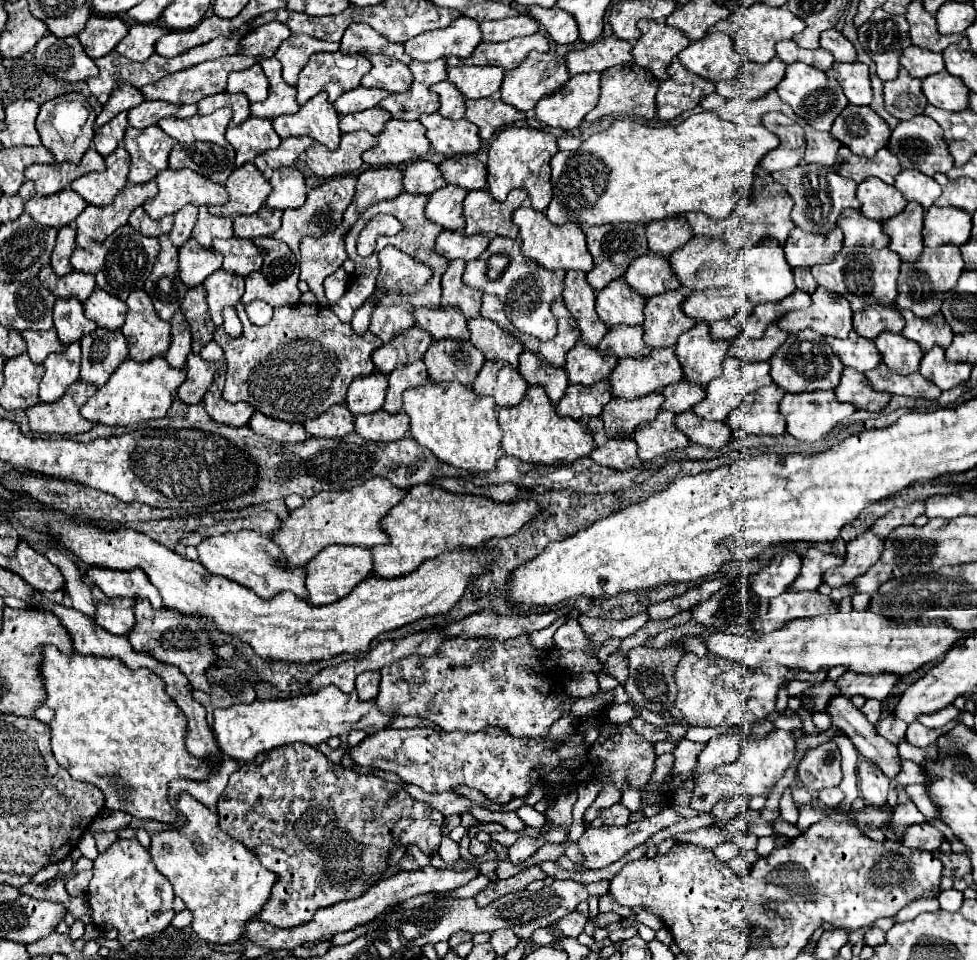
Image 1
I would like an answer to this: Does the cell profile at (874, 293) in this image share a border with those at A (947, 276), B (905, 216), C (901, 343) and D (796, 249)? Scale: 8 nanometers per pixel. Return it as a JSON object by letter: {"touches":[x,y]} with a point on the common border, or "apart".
{"A":{"touches":[896,283]},"B":{"touches":[897,254]},"C":"apart","D":{"touches":[826,261]}}

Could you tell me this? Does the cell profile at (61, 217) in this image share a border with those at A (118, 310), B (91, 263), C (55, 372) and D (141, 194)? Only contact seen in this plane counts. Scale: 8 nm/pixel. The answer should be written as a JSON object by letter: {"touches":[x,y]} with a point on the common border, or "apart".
{"A":"apart","B":"apart","C":"apart","D":{"touches":[79,214]}}

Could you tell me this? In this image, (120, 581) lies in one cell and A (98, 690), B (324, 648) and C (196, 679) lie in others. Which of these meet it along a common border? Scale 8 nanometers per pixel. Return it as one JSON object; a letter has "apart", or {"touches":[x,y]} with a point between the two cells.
{"A":"apart","B":{"touches":[132,569]},"C":{"touches":[150,603]}}

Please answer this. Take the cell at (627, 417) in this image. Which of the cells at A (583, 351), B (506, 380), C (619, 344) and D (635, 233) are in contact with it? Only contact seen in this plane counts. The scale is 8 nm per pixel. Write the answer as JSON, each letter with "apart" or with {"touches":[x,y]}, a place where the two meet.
{"A":"apart","B":"apart","C":"apart","D":"apart"}

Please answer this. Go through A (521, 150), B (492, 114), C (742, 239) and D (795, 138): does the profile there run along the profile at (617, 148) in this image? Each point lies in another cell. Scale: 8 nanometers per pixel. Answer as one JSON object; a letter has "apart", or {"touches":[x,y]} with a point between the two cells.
{"A":{"touches":[551,181]},"B":"apart","C":{"touches":[735,208]},"D":{"touches":[773,148]}}

